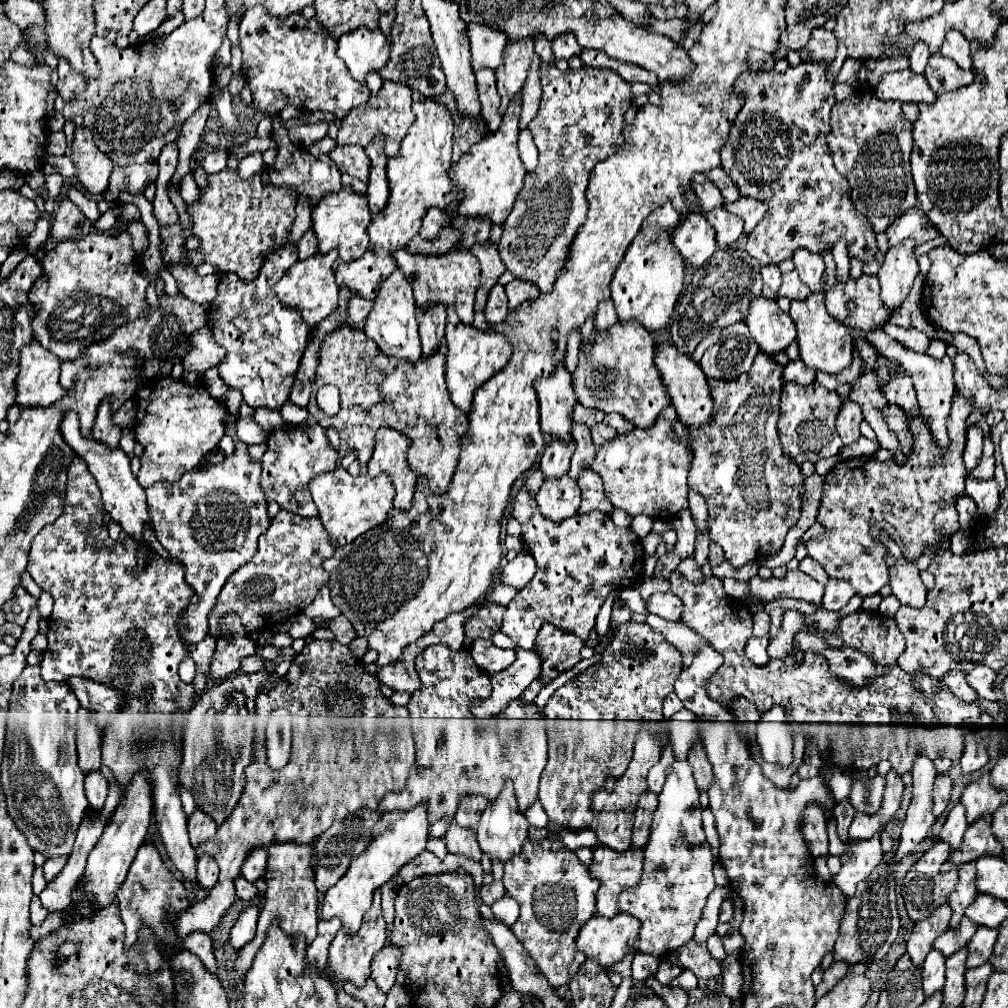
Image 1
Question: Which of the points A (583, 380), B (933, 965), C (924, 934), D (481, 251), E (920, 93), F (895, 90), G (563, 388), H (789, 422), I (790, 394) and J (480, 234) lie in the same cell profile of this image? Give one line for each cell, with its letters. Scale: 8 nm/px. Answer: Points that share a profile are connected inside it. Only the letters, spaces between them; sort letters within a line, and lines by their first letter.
A
B
C
D
E F
G
H I
J

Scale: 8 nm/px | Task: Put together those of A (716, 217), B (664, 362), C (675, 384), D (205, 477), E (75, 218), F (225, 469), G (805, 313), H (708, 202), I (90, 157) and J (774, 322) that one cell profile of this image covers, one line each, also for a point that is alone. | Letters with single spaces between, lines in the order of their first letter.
A
B C
D F
E
G
H
I
J

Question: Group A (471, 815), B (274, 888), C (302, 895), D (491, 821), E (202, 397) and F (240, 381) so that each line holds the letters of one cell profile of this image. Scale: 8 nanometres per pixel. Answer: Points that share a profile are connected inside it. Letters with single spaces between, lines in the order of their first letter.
A
B C
D
E
F

